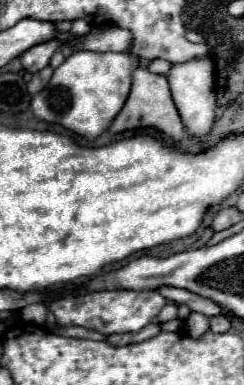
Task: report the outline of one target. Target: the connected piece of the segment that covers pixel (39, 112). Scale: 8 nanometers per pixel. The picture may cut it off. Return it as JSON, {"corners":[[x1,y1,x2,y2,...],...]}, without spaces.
{"corners":[[74,51,58,69,54,69,50,83,32,97,30,107,38,119,58,123,92,141,108,129,120,107,126,103,132,71,134,57,130,53]]}

